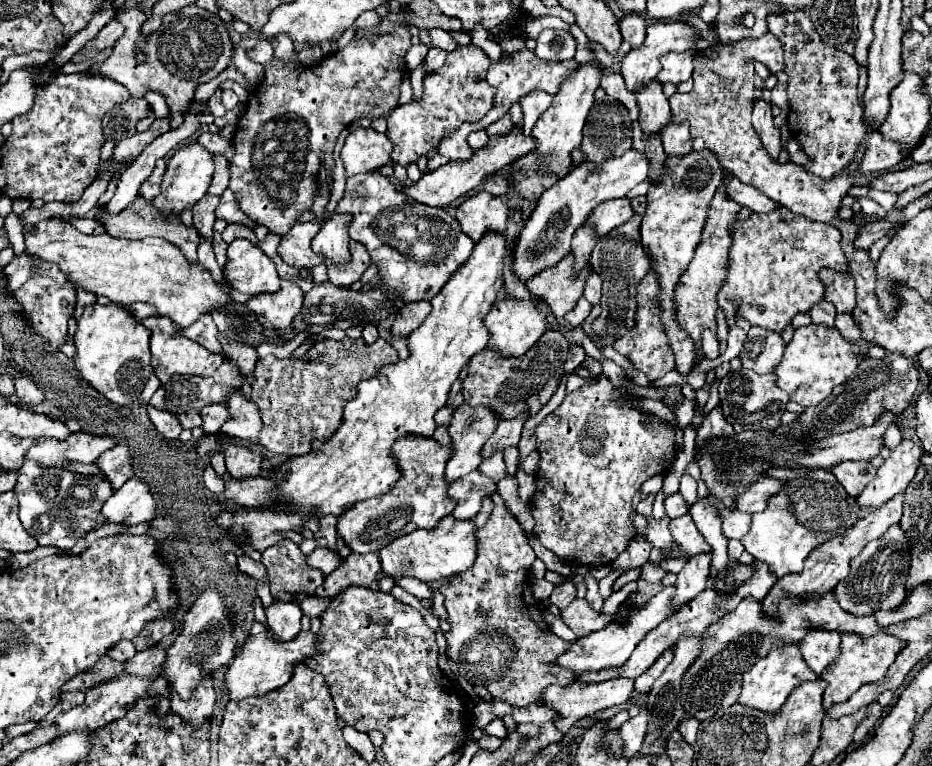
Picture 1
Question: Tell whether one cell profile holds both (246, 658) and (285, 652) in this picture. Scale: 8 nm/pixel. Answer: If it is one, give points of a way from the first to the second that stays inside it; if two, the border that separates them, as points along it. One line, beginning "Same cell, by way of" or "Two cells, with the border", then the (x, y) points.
Same cell, by way of (267, 664)

